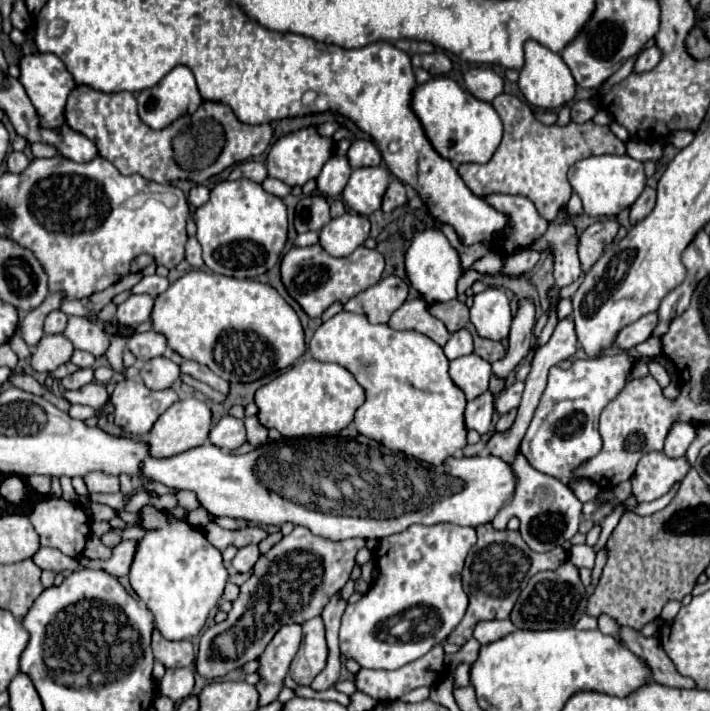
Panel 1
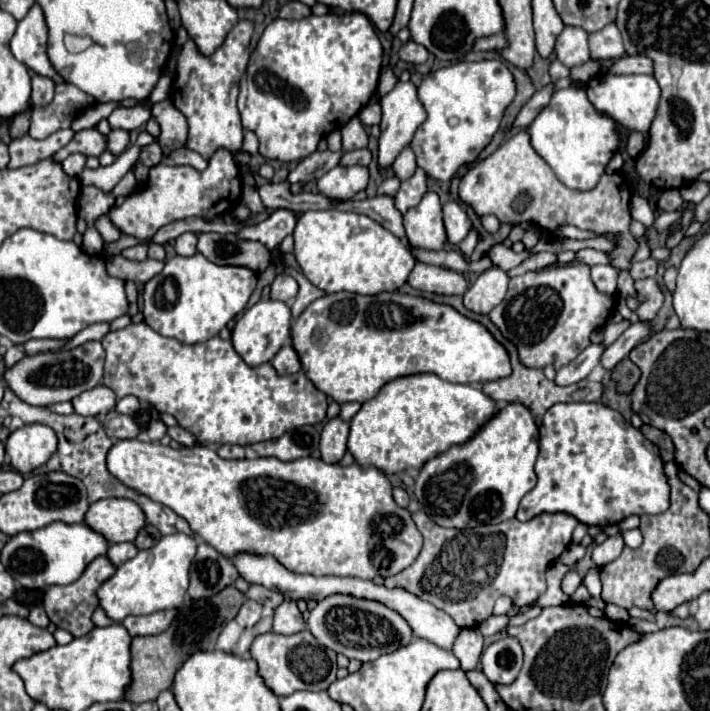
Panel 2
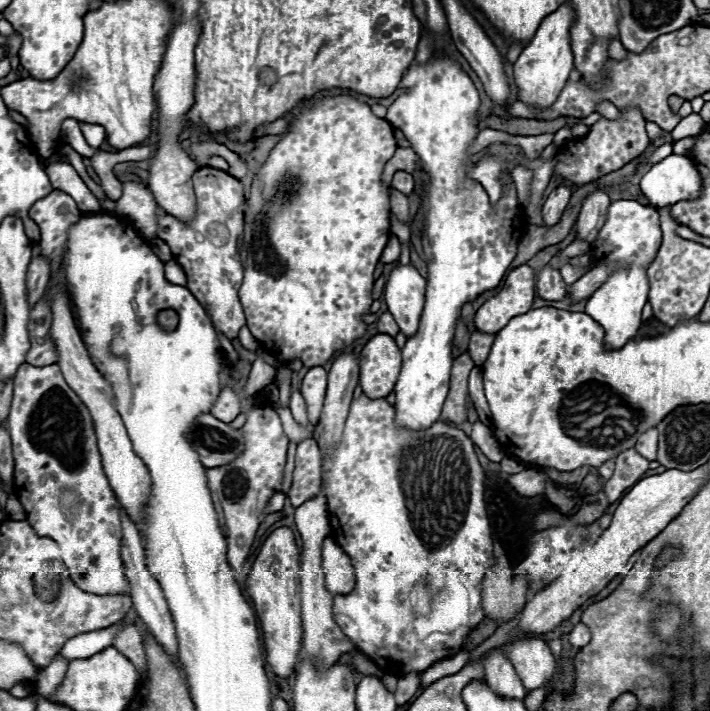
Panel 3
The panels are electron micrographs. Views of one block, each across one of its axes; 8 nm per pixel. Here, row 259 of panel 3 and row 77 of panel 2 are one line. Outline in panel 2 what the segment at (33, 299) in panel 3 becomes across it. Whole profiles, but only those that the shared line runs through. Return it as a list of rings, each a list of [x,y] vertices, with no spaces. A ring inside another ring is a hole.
[[[34,74],[32,76],[32,104],[34,106],[48,106],[54,98],[54,82]]]

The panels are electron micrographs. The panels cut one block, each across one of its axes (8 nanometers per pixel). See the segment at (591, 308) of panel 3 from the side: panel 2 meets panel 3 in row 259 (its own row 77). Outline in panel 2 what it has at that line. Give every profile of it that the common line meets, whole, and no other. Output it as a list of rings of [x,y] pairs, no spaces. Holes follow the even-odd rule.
[[[598,72],[594,78],[586,82],[586,92],[596,110],[610,116],[614,122],[624,126],[628,132],[648,132],[652,120],[658,112],[660,102],[660,86],[654,76],[630,76],[630,74],[612,74],[612,72]]]

